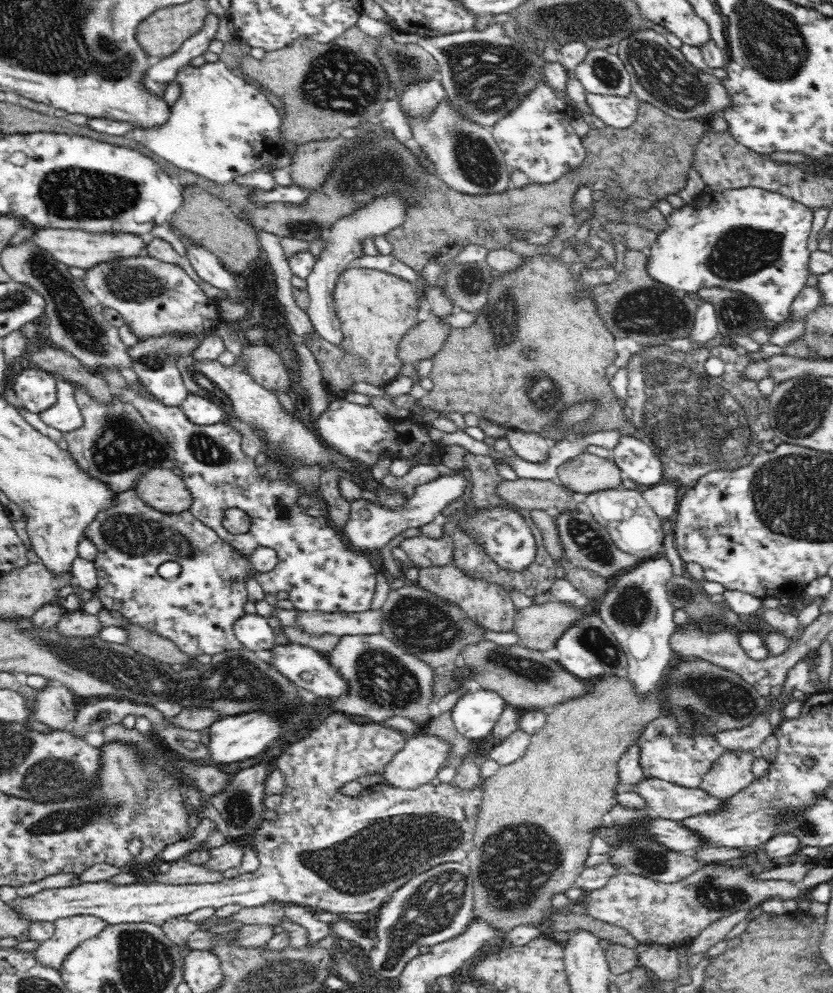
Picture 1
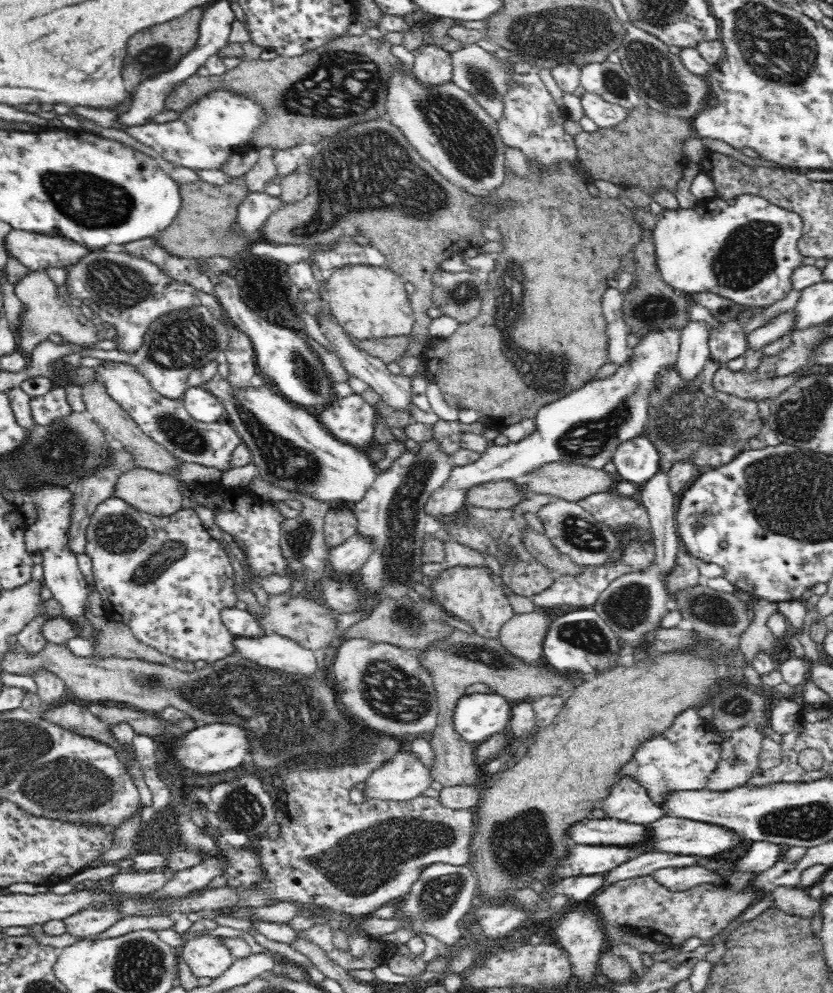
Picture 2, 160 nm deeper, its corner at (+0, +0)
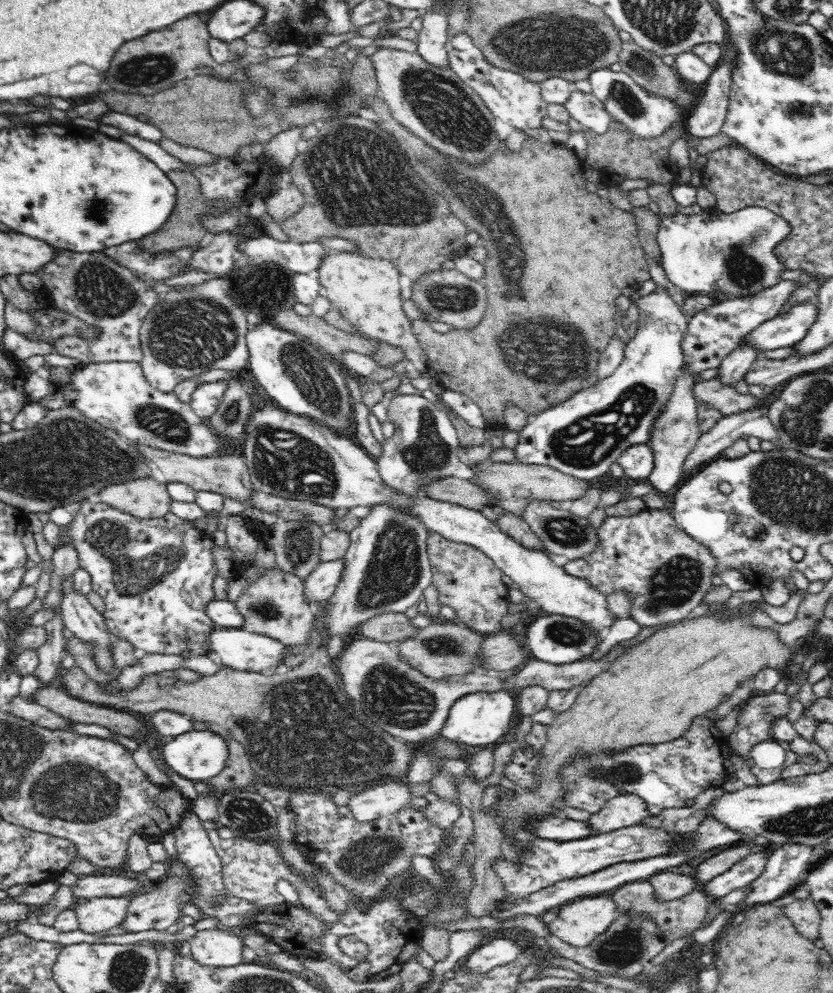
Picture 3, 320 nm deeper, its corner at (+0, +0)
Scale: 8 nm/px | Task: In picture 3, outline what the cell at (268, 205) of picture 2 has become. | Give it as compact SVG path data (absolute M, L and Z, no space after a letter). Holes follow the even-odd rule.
M248 215L239 227L214 234L214 240L209 246L194 252L188 270L184 270L182 274L190 270L202 270L212 274L214 278L225 278L239 254L240 244L263 233L261 223Z

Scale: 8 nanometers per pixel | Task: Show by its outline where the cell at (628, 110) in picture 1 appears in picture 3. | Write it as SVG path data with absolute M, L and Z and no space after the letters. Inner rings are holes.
M574 89L568 103L565 104L570 115L588 130L602 134L608 130L612 122L612 115L593 93L586 94Z

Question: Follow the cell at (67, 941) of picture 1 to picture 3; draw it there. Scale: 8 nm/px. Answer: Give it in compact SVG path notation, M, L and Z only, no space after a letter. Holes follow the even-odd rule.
M92 897L73 907L78 919L78 930L84 934L98 934L123 924L128 916L129 898Z

